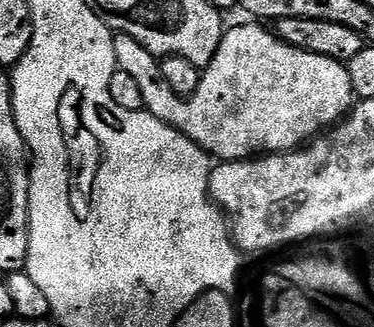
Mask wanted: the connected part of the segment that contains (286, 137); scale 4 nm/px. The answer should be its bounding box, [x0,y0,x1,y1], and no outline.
[115,24,353,162]

